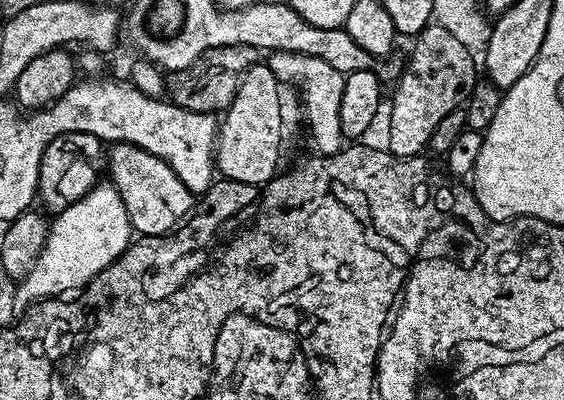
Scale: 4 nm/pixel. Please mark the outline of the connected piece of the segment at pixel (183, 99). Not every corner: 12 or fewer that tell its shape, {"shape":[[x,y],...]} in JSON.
{"shape":[[249,44],[213,47],[168,75],[168,97],[224,112],[258,63]]}

